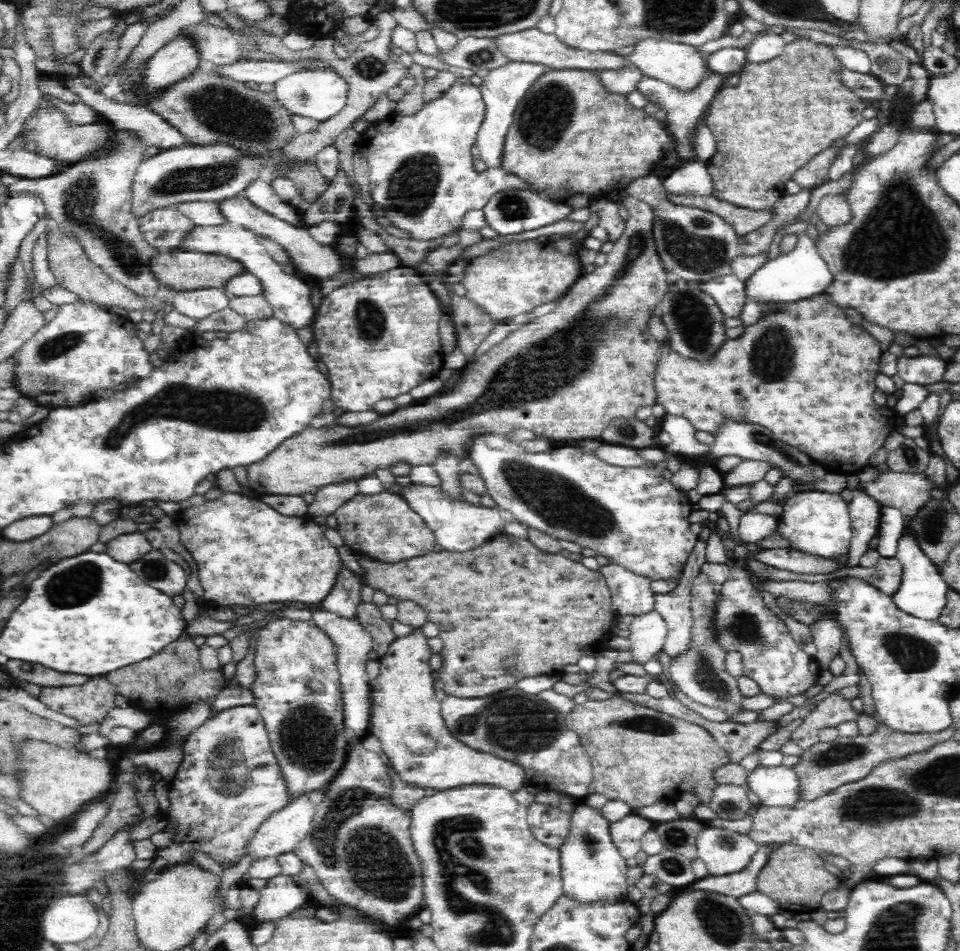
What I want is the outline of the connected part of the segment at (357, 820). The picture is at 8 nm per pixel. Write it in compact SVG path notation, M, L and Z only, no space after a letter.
M363 737L355 739L336 780L329 784L323 799L316 805L310 830L293 853L312 868L320 884L340 904L372 916L385 926L399 930L410 916L423 906L421 866L410 838L410 811L398 810L392 803L392 774L378 752L364 746Z

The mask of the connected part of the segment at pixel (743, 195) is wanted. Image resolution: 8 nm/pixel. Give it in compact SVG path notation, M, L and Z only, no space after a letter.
M796 40L770 63L742 65L740 83L719 90L703 117L717 141L716 154L706 162L716 181L717 198L752 212L770 213L784 194L784 184L791 174L834 141L846 137L863 120L867 106L838 82L832 73L838 65L825 45Z

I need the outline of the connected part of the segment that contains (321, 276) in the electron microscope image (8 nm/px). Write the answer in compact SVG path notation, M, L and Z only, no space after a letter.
M240 196L236 197L233 200L228 200L226 204L222 204L223 214L228 218L228 222L233 225L240 224L254 233L260 233L266 238L278 242L286 250L296 272L306 274L306 276L314 276L318 280L334 280L346 272L354 272L356 260L352 259L348 253L336 250L336 247L333 246L322 245L312 237L306 227L291 225L284 220L266 214L266 212L261 212L250 201L244 200Z

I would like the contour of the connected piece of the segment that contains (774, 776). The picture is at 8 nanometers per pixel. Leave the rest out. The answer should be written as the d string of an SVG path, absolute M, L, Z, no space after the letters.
M793 767L759 768L749 773L746 786L760 798L761 806L796 810L804 800L800 777Z

